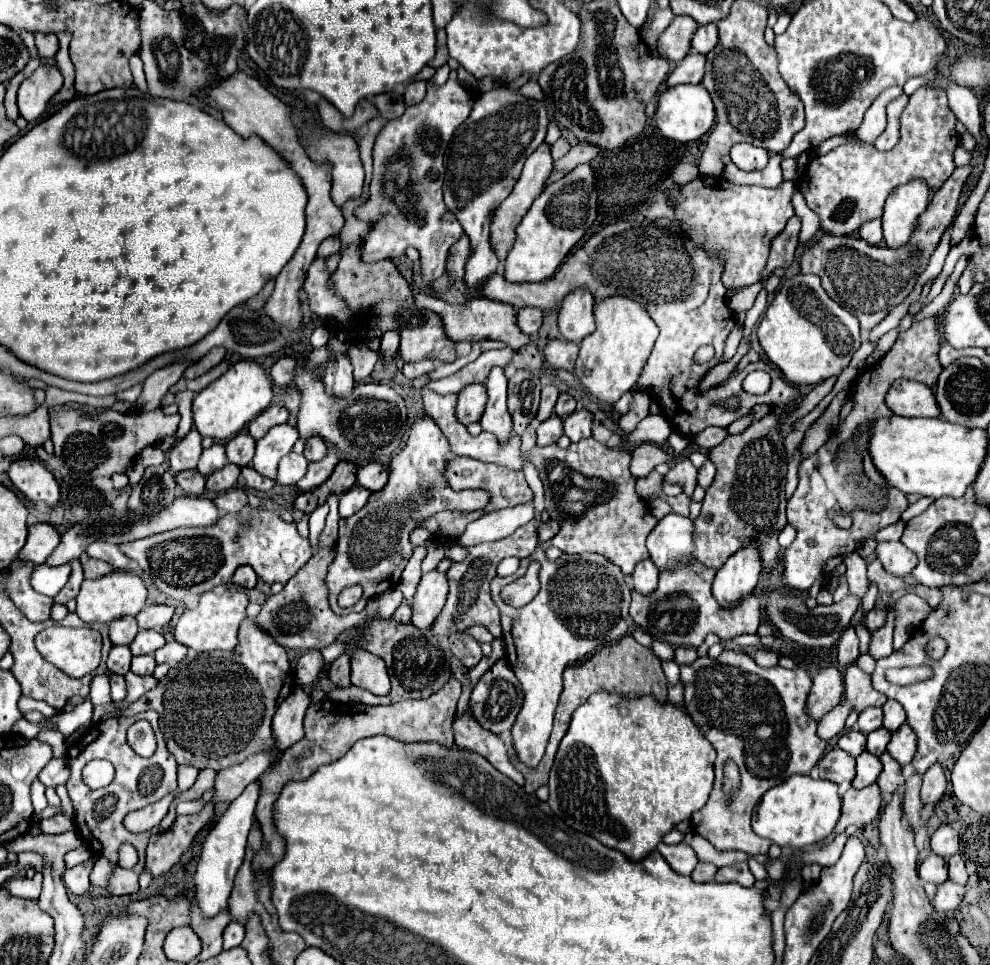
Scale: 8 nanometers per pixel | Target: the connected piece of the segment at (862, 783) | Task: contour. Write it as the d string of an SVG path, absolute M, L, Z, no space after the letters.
M867 750L857 756L857 774L851 782L853 788L865 788L877 780L881 774L881 760L877 756L871 756Z

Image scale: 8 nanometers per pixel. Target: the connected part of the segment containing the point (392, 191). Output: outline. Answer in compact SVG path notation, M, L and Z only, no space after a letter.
M451 72L443 86L427 82L427 96L421 104L407 106L405 114L397 120L389 120L373 146L373 180L369 186L369 198L363 202L355 216L369 222L369 232L361 244L361 258L394 260L405 254L407 246L415 246L421 252L423 280L431 284L445 272L445 258L453 242L463 236L459 220L445 208L443 202L443 154L459 124L469 116L475 96L461 88Z

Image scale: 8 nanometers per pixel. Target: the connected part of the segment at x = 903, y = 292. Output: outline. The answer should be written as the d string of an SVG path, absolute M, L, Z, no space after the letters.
M971 164L955 168L955 172L945 180L945 184L935 192L929 208L921 214L921 228L913 232L909 244L899 250L889 250L885 246L871 246L861 238L853 236L823 236L811 248L807 248L801 256L801 272L817 274L821 278L823 288L829 292L837 304L849 308L853 316L861 322L861 332L869 332L875 328L903 298L913 290L919 274L925 270L929 256L937 248L941 234L951 224L963 184L971 176Z

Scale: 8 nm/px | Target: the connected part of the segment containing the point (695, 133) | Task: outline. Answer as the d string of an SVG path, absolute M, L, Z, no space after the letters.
M687 84L687 86L671 86L659 96L659 106L655 112L655 122L661 134L669 140L677 142L693 142L701 138L715 120L715 108L709 92L701 84Z

